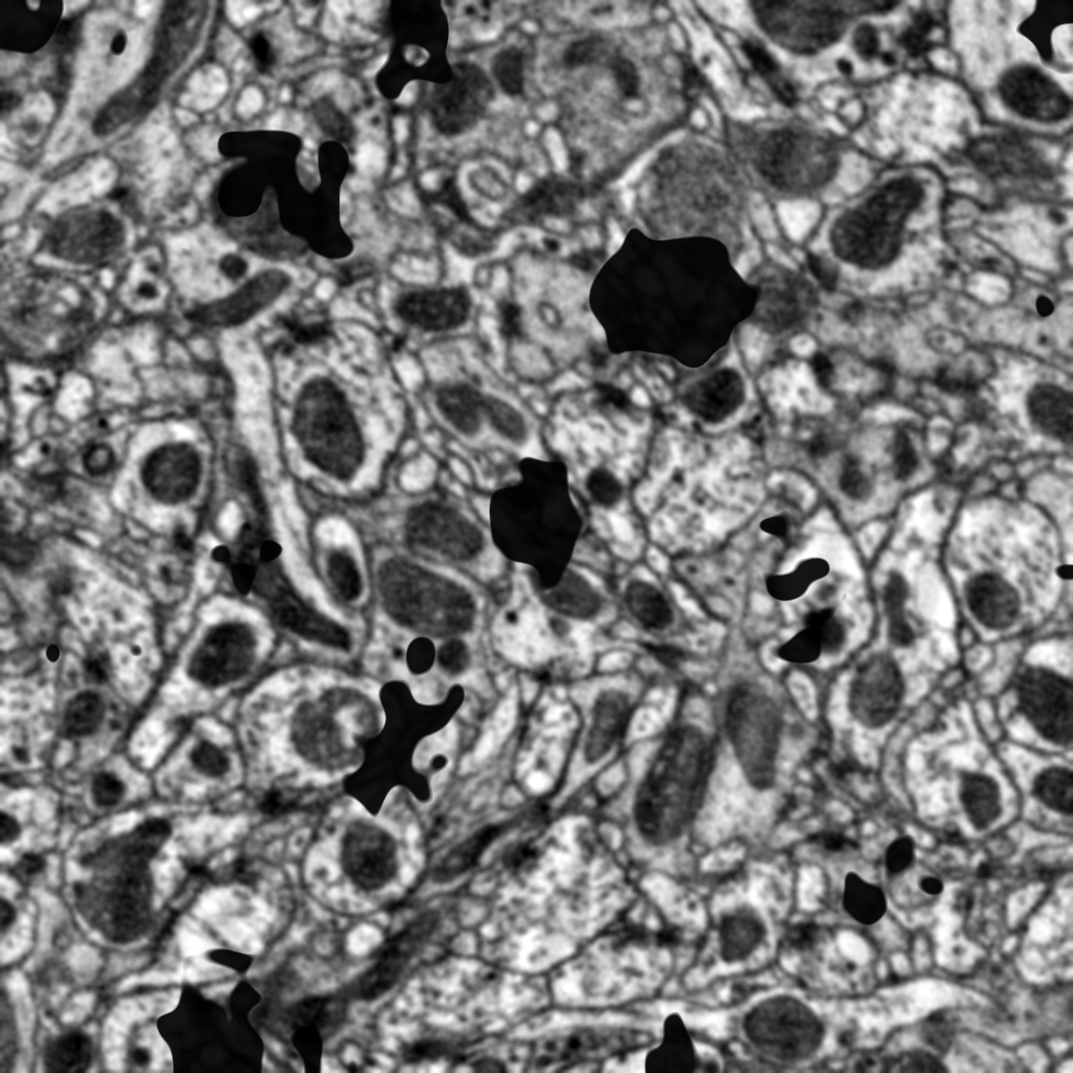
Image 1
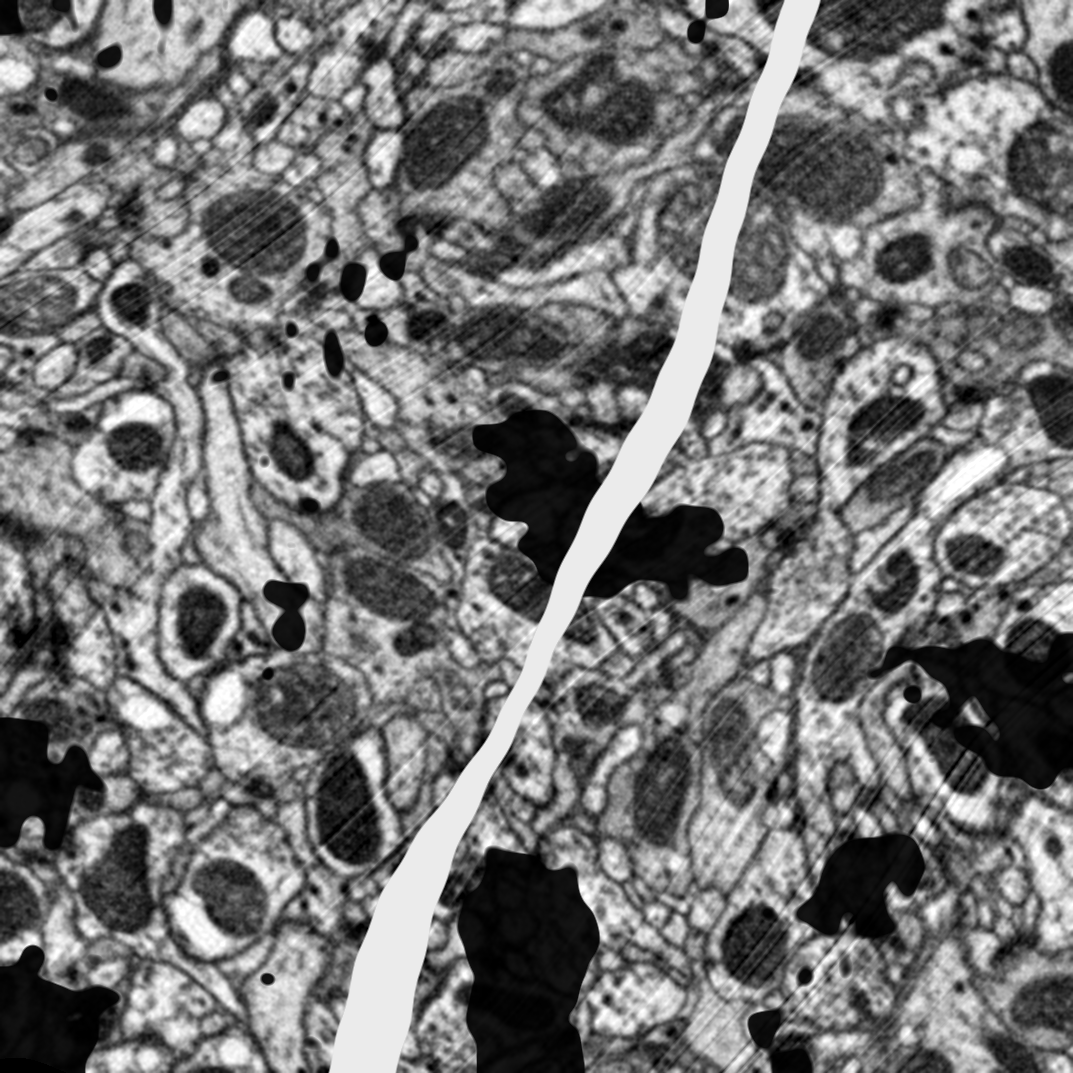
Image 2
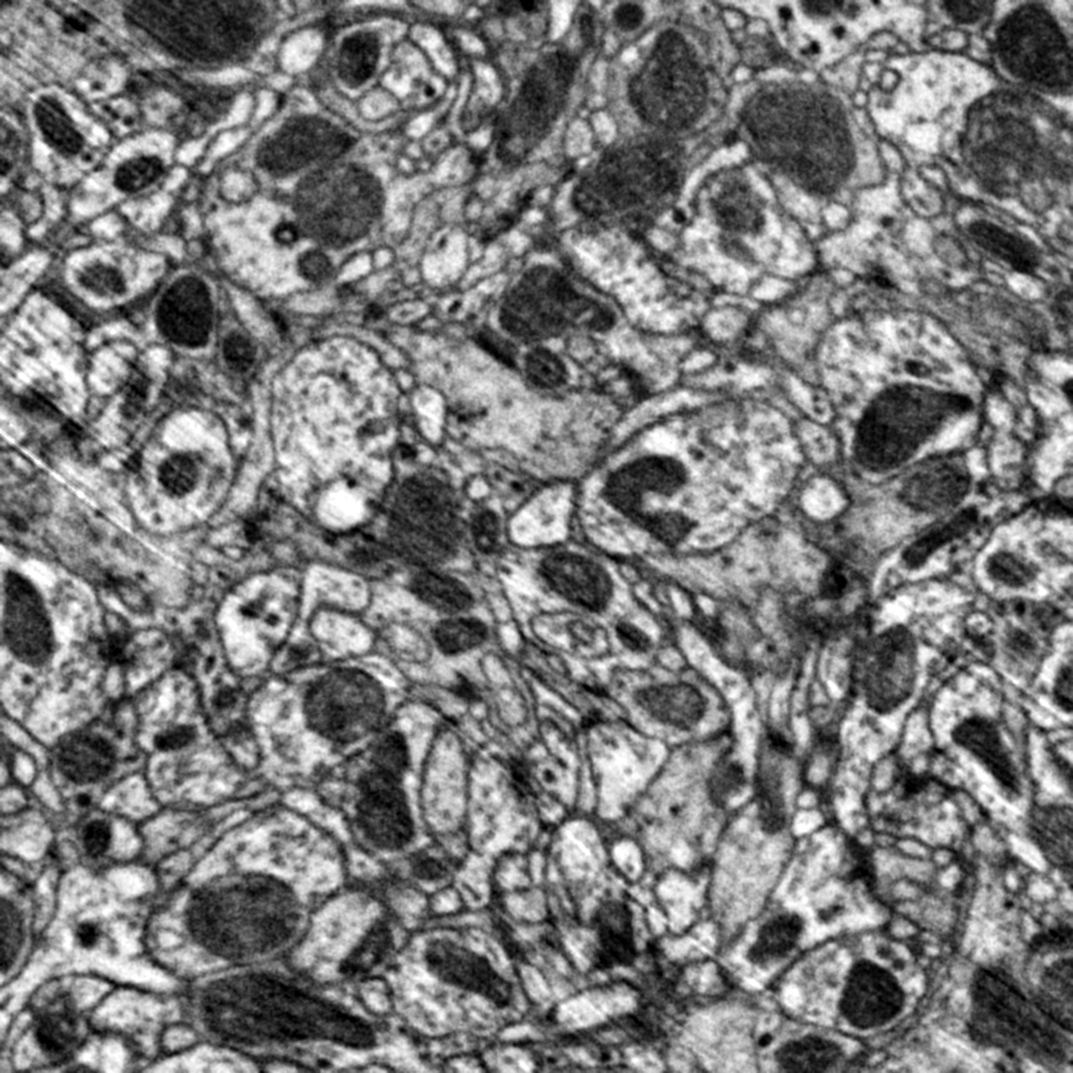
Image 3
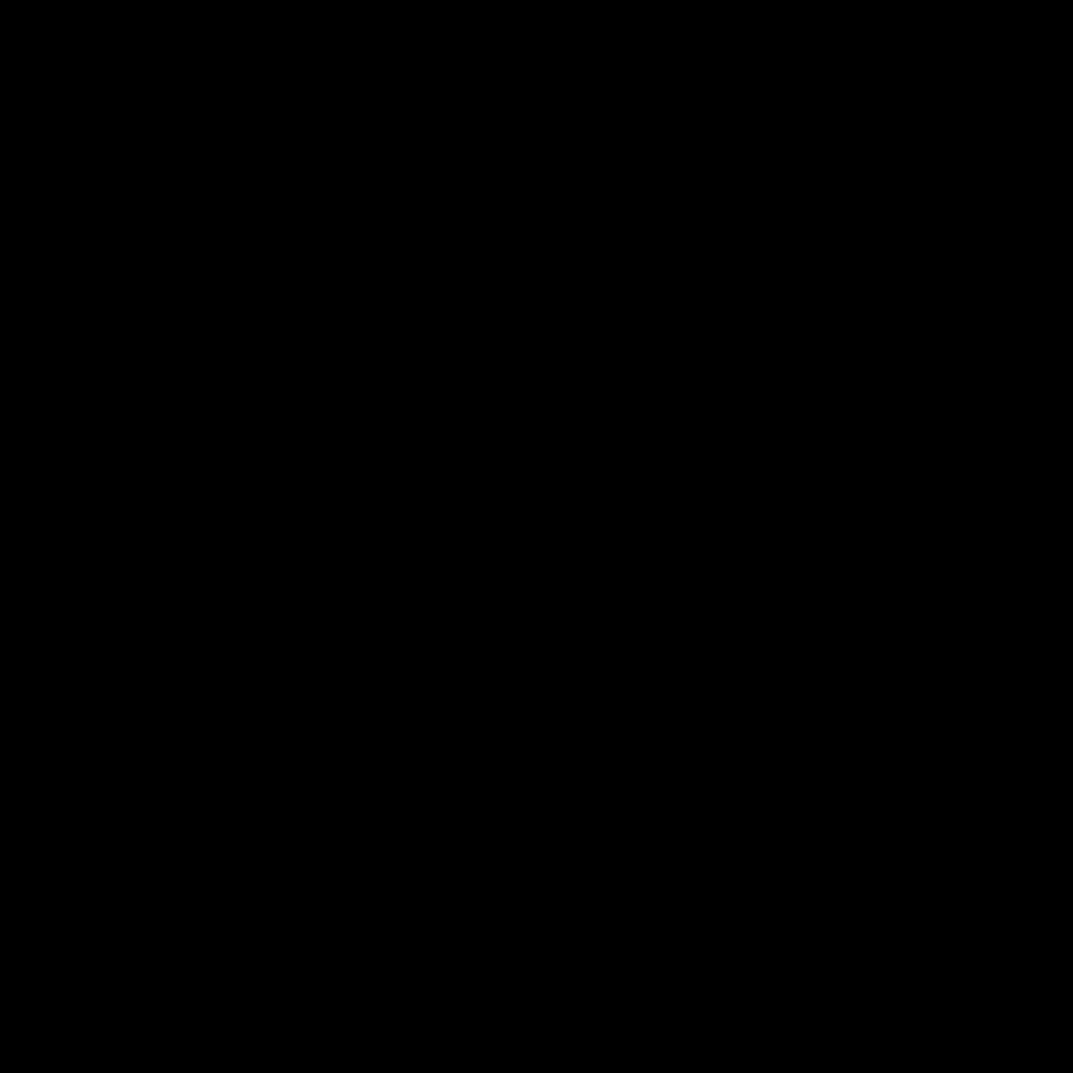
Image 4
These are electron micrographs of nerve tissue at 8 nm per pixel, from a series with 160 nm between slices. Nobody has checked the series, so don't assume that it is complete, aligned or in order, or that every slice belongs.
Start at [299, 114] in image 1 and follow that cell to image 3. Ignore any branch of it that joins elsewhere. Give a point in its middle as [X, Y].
[377, 105]

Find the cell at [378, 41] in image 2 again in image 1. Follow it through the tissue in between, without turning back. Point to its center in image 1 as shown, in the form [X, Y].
[361, 10]

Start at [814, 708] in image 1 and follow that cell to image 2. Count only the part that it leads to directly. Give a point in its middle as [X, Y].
[784, 668]

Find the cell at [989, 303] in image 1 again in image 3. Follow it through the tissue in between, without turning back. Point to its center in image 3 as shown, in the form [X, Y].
[1028, 287]

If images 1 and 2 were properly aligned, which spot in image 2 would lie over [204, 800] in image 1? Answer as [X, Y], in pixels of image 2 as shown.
[184, 785]

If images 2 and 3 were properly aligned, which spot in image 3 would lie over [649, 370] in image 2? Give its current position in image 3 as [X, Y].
[662, 321]

